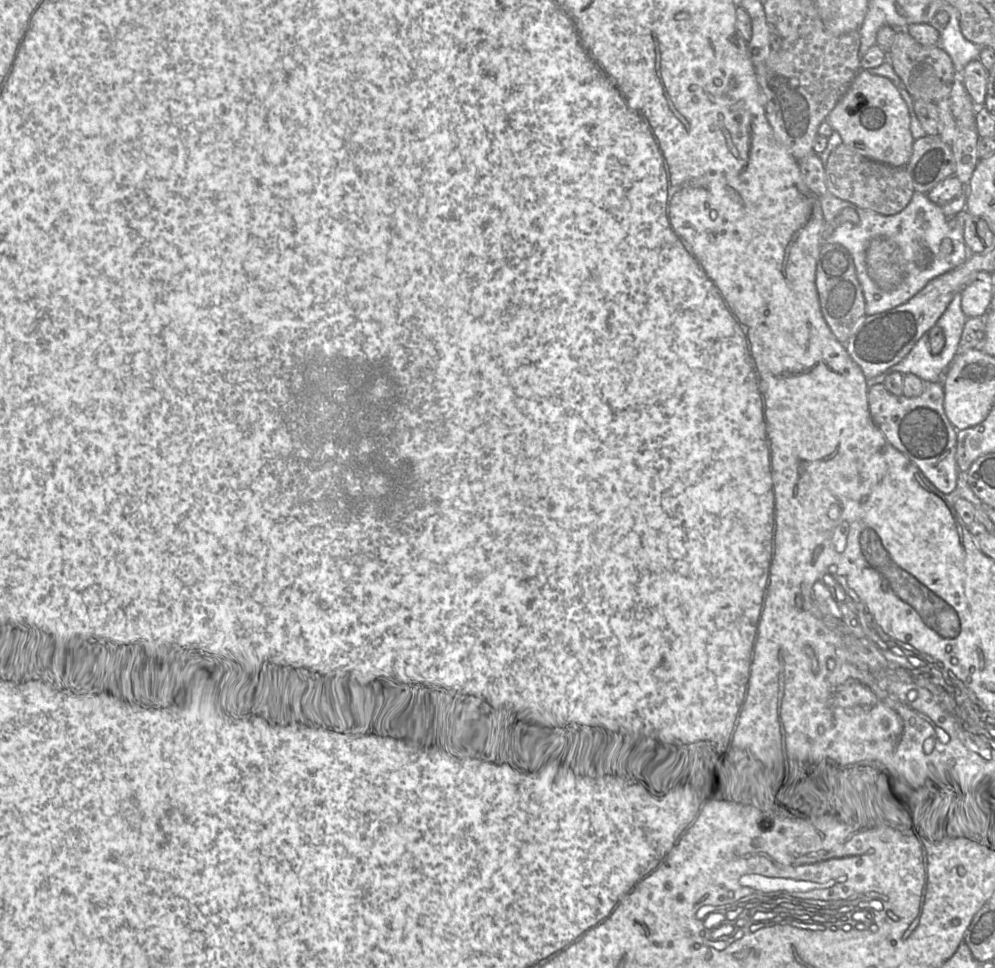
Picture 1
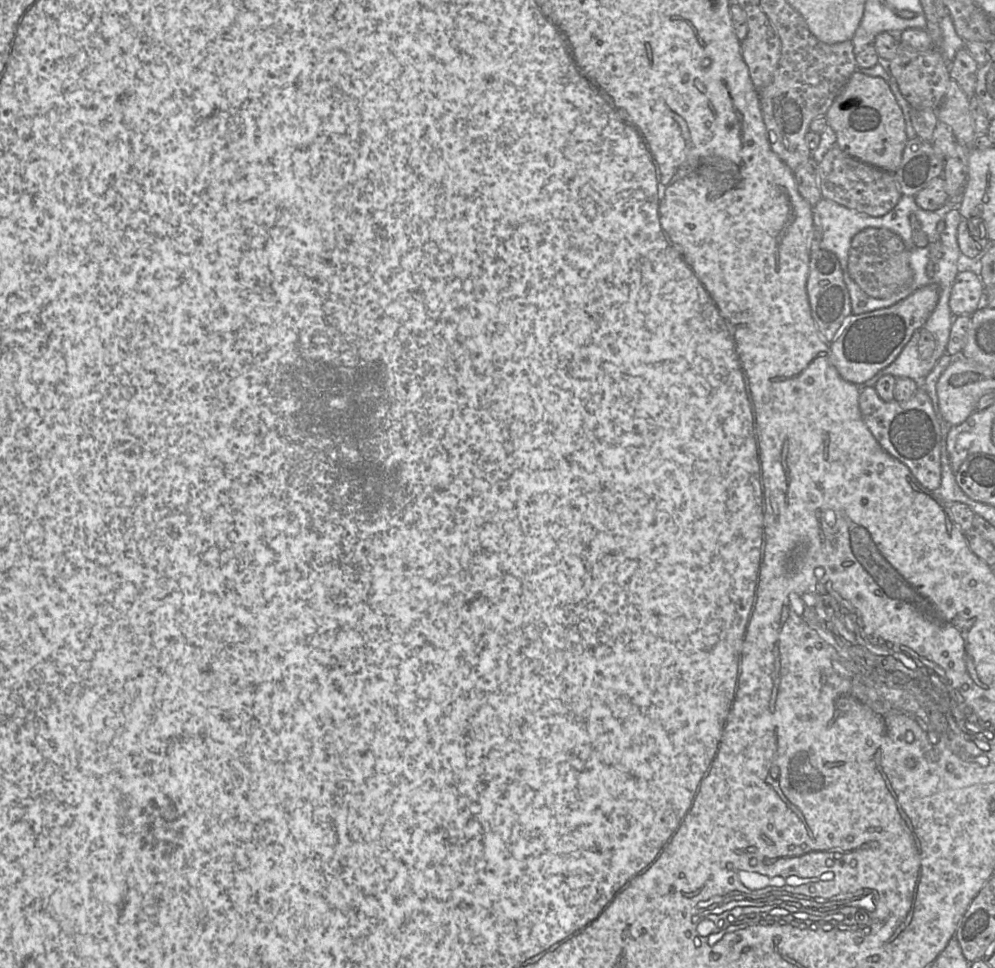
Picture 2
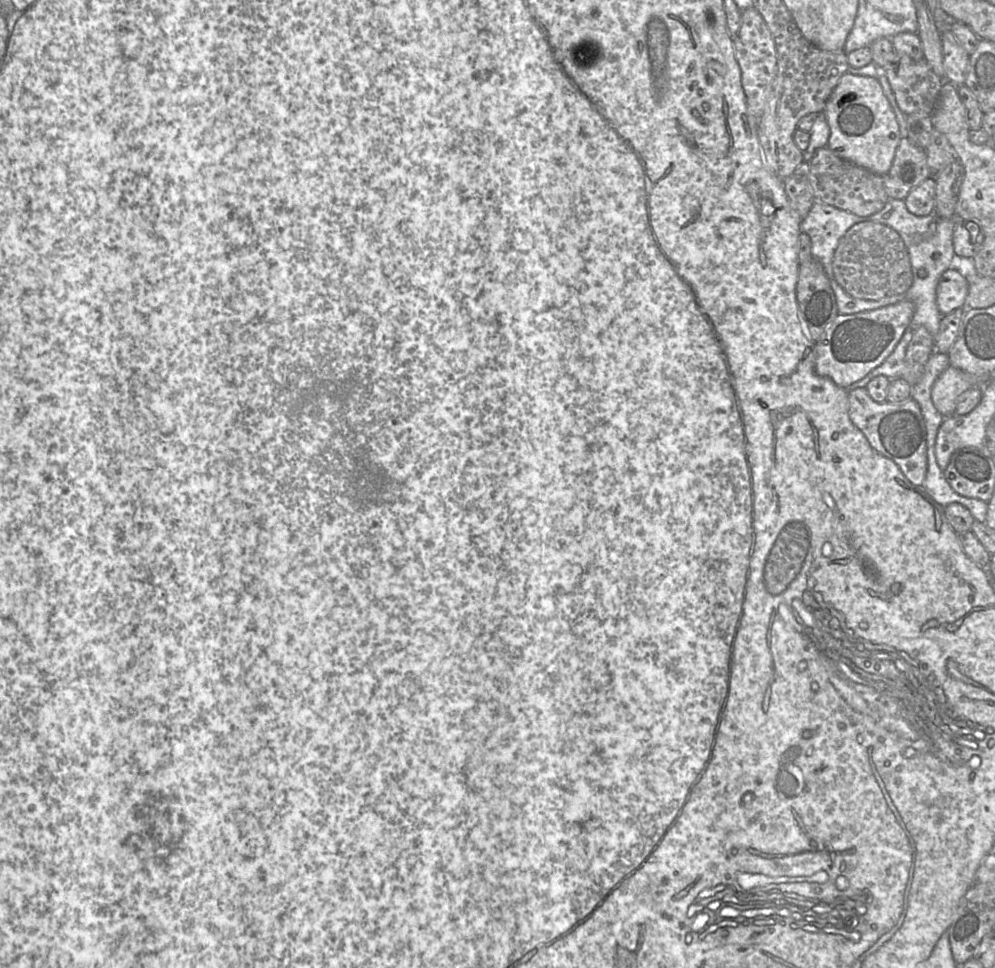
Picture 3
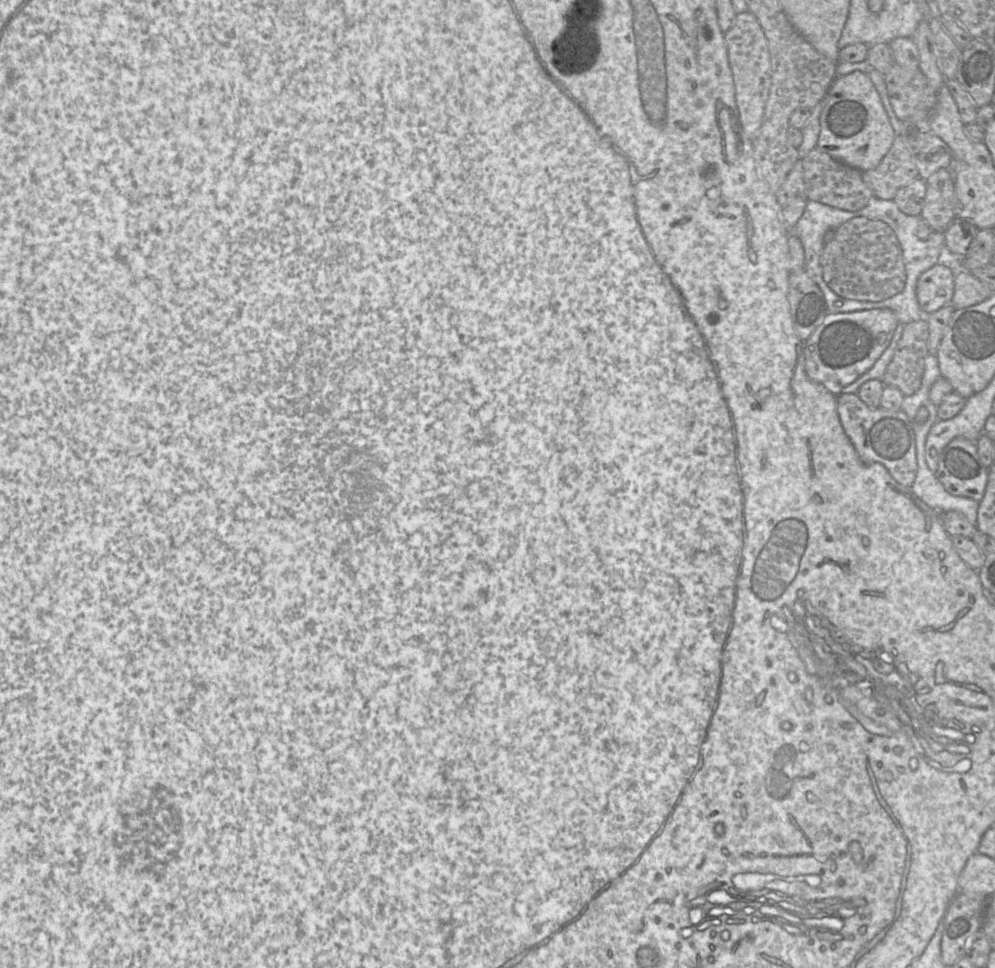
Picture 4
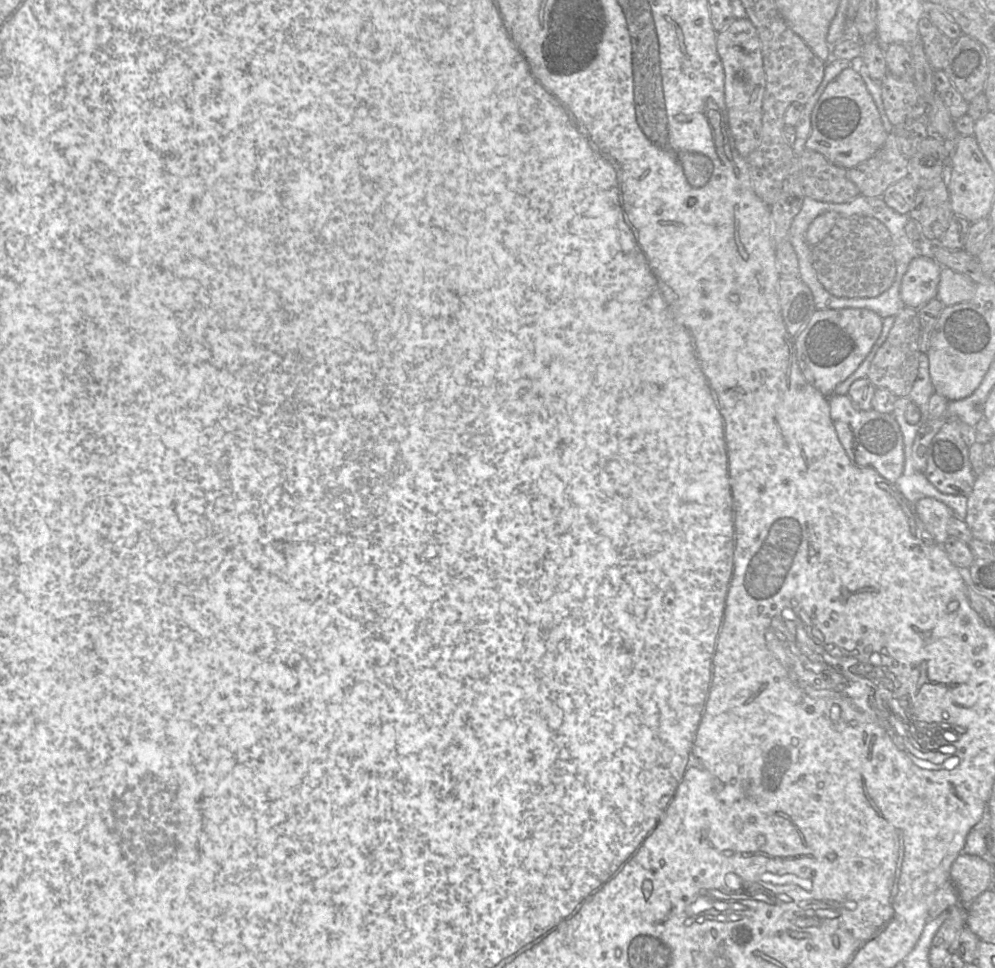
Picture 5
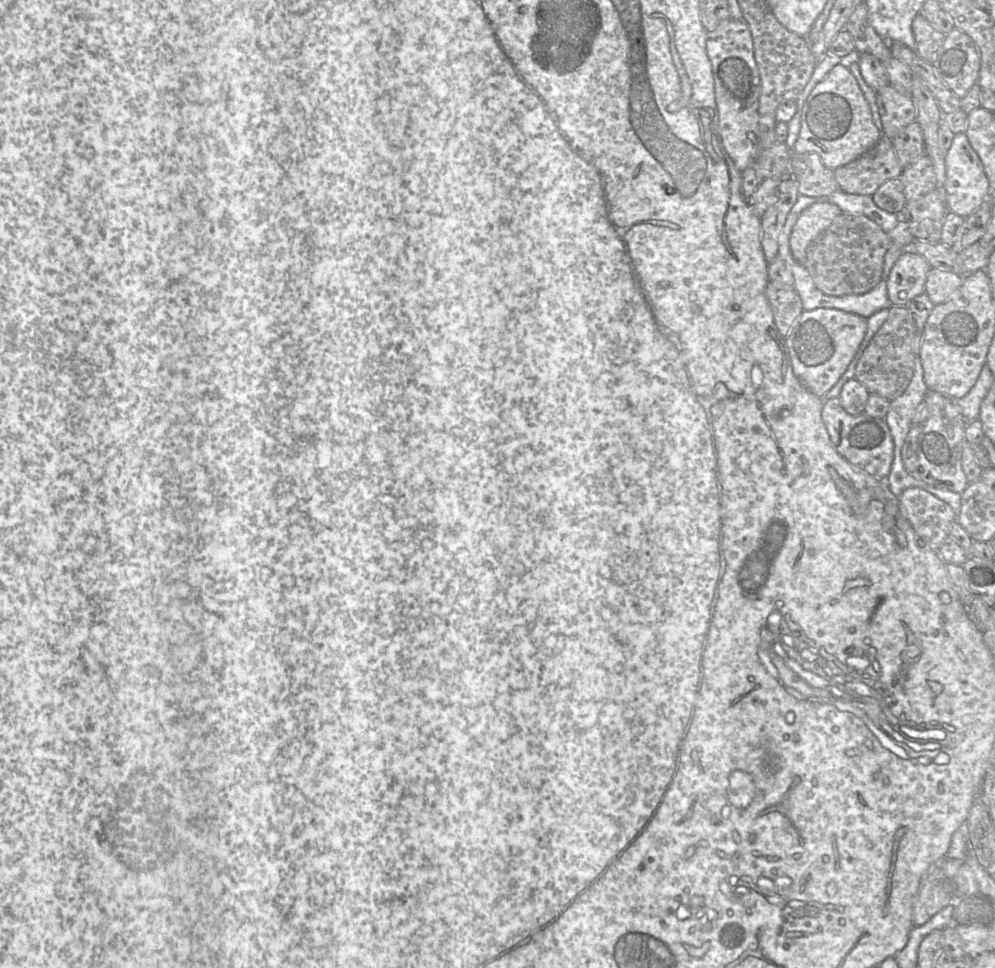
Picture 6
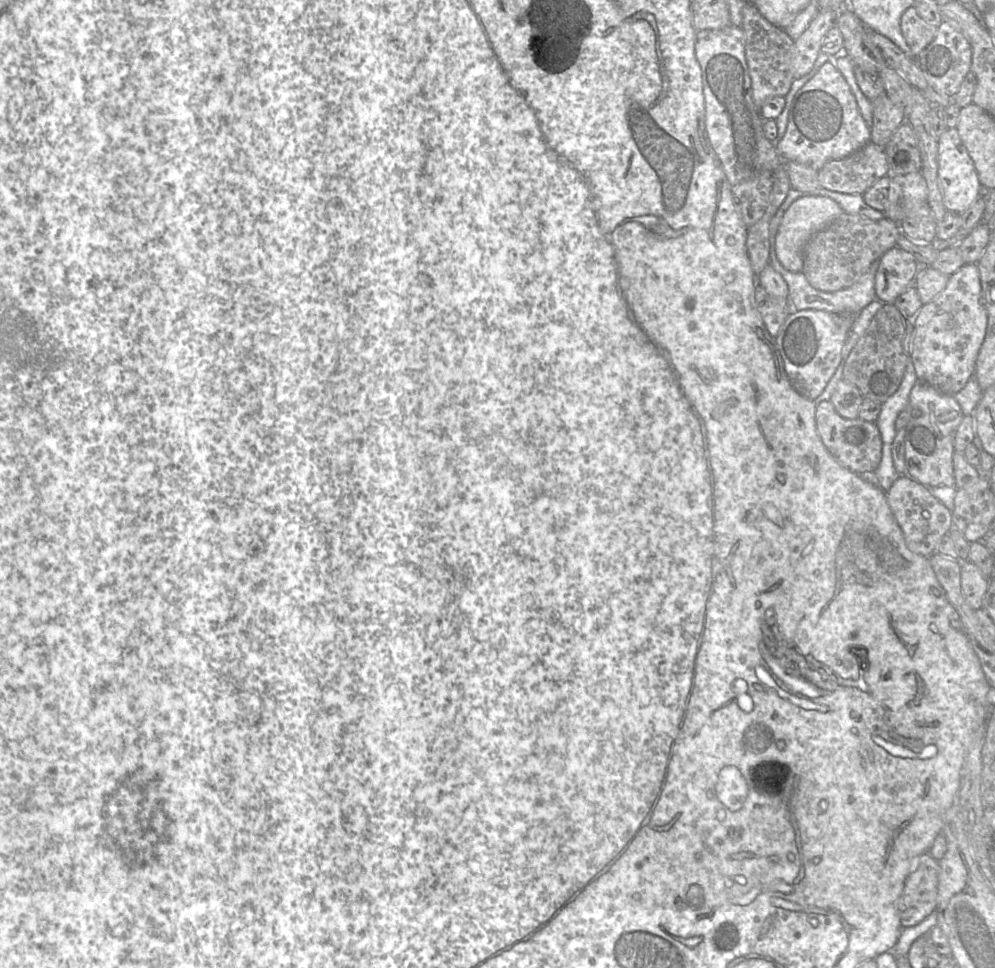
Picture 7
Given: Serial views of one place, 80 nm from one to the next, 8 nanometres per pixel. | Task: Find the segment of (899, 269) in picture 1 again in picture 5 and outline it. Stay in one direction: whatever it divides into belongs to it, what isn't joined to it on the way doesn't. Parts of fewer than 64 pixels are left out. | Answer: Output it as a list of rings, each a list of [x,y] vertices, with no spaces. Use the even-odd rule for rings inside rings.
[[[868,216],[840,217],[827,236],[812,247],[811,257],[819,282],[837,297],[877,297],[892,286],[896,277],[890,231]]]

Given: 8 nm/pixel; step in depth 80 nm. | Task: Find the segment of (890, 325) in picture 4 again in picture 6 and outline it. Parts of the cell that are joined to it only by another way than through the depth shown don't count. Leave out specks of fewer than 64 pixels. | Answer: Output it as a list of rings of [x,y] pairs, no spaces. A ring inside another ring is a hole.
[[[833,308],[803,310],[784,339],[789,363],[801,384],[823,397],[840,379],[855,357],[867,331],[867,318]]]

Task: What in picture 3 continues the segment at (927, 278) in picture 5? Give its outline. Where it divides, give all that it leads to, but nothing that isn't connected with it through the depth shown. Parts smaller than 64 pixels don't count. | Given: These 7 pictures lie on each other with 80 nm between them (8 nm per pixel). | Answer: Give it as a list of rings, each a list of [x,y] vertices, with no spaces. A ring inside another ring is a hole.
[[[949,268],[942,274],[936,289],[936,303],[942,315],[964,308],[968,287],[967,278],[958,270]]]

